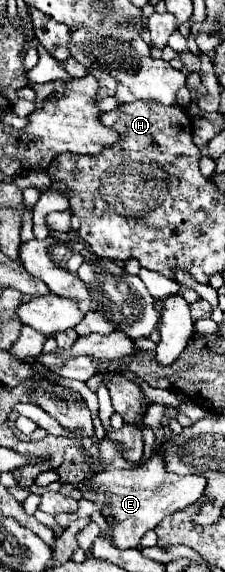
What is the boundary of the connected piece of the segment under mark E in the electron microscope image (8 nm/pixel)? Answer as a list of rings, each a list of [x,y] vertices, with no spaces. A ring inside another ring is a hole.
[[[152,453],[144,465],[126,469],[126,471],[96,471],[90,479],[90,487],[84,487],[84,481],[74,481],[74,487],[82,493],[84,499],[104,505],[110,503],[110,541],[118,549],[138,547],[146,531],[154,529],[164,517],[186,509],[202,497],[206,479],[200,475],[172,475],[166,471],[162,455]]]

